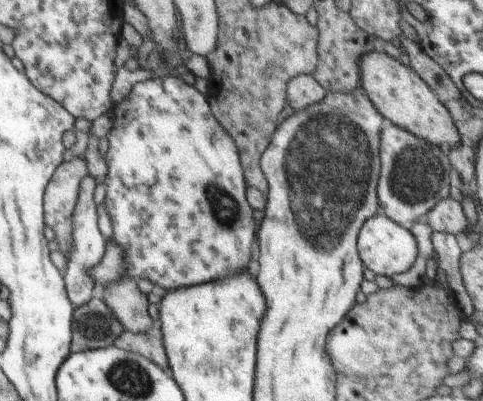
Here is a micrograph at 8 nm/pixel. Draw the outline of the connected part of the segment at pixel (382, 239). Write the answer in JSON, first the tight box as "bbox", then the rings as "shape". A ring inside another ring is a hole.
{"bbox":[357,213,417,277],"shape":[[[383,213],[375,215],[362,226],[361,233],[357,237],[357,248],[367,269],[373,271],[374,275],[385,275],[385,277],[407,271],[417,257],[417,245],[409,230],[399,227],[394,220]]]}

